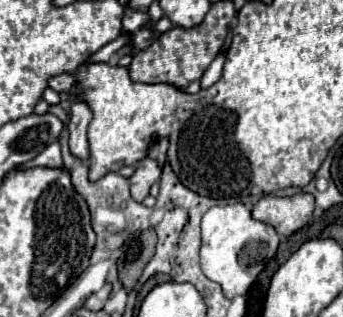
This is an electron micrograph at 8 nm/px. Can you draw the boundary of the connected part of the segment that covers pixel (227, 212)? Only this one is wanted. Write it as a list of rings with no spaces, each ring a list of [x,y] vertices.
[[[243,203],[211,207],[201,221],[201,269],[205,277],[219,283],[223,295],[233,299],[237,295],[245,295],[255,281],[255,277],[263,271],[265,263],[277,253],[279,235],[267,223],[255,221],[251,211]]]

